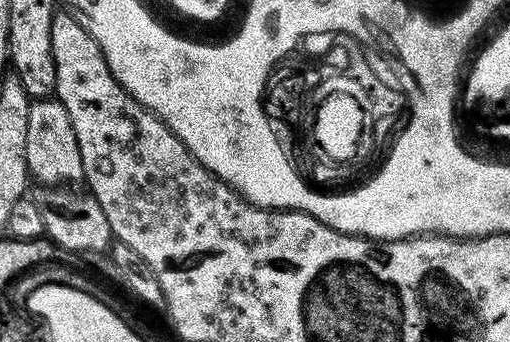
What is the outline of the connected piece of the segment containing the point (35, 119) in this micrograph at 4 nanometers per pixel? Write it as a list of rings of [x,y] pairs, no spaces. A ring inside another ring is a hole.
[[[56,97],[35,99],[28,109],[27,169],[29,178],[36,184],[46,183],[47,188],[59,185],[78,185],[83,182],[84,161],[80,161],[80,145],[76,145],[76,129],[72,129],[72,120],[68,118],[68,109]]]

